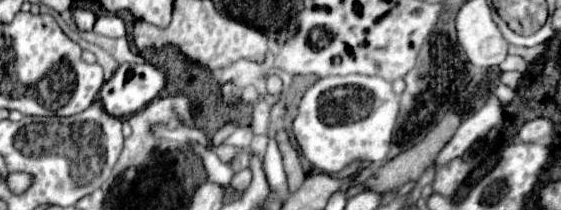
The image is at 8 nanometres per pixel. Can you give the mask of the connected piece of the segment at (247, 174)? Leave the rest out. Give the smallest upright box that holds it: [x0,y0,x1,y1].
[229,167,251,191]

